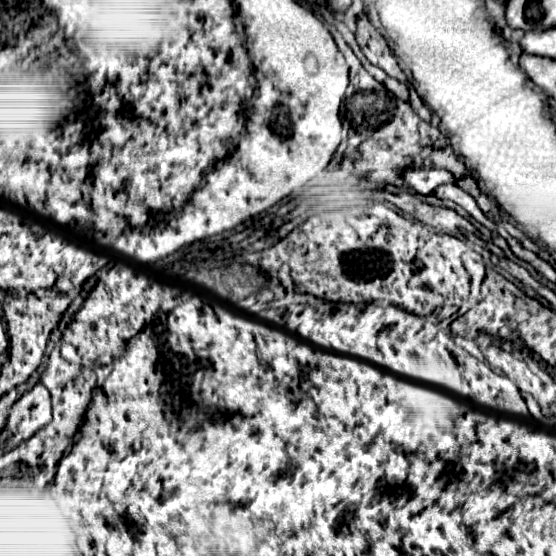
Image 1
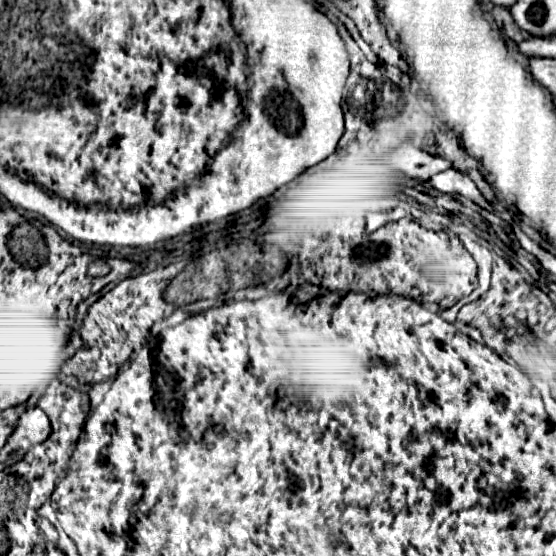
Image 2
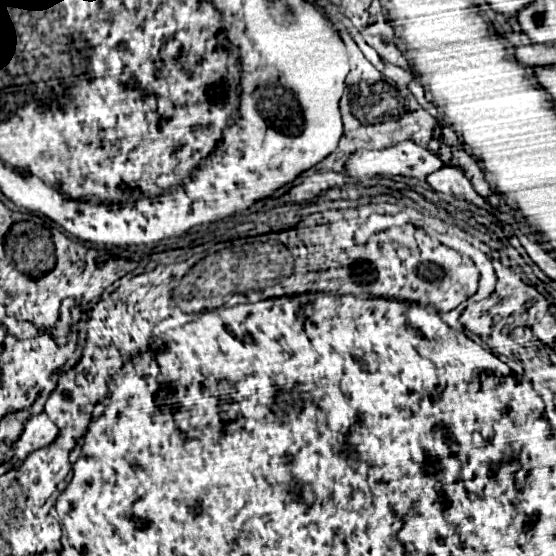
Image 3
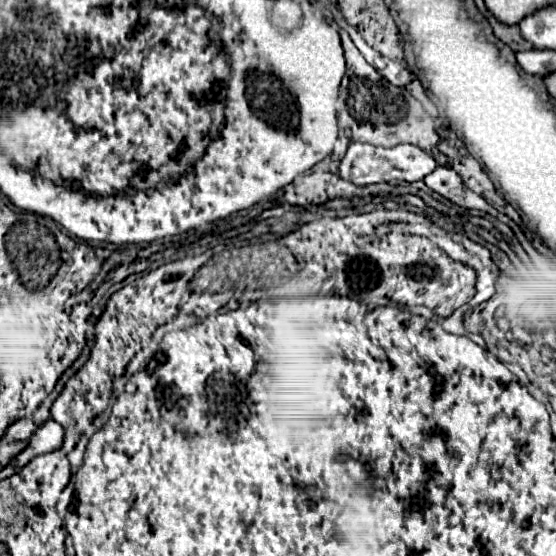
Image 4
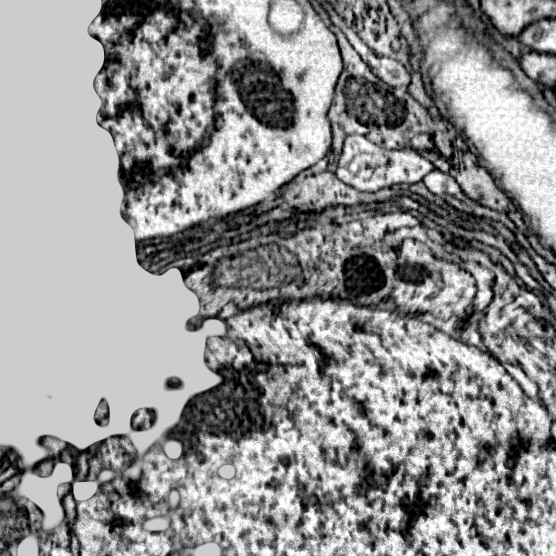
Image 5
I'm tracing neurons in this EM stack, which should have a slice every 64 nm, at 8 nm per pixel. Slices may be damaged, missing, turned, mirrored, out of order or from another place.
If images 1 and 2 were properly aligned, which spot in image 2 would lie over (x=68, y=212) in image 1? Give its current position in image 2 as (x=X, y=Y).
(x=76, y=192)

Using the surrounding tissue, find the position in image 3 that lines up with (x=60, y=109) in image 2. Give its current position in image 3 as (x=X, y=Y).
(x=60, y=109)

